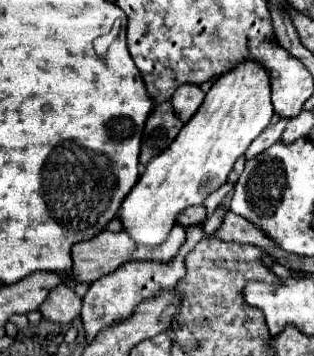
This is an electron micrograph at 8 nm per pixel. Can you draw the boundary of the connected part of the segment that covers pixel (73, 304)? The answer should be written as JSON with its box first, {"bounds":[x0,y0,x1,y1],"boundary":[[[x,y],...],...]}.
{"bounds":[39,285,81,325],"boundary":[[[57,285],[57,289],[49,291],[49,297],[39,311],[51,323],[69,325],[81,311],[81,299],[69,285]]]}

